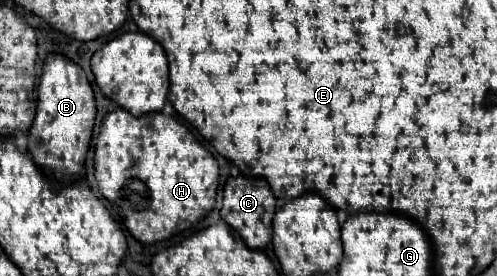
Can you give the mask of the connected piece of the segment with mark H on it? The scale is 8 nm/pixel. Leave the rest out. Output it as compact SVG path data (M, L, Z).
M116 108L102 122L94 162L100 194L120 208L124 226L142 244L168 240L214 210L218 164L176 118L160 112L136 118Z

